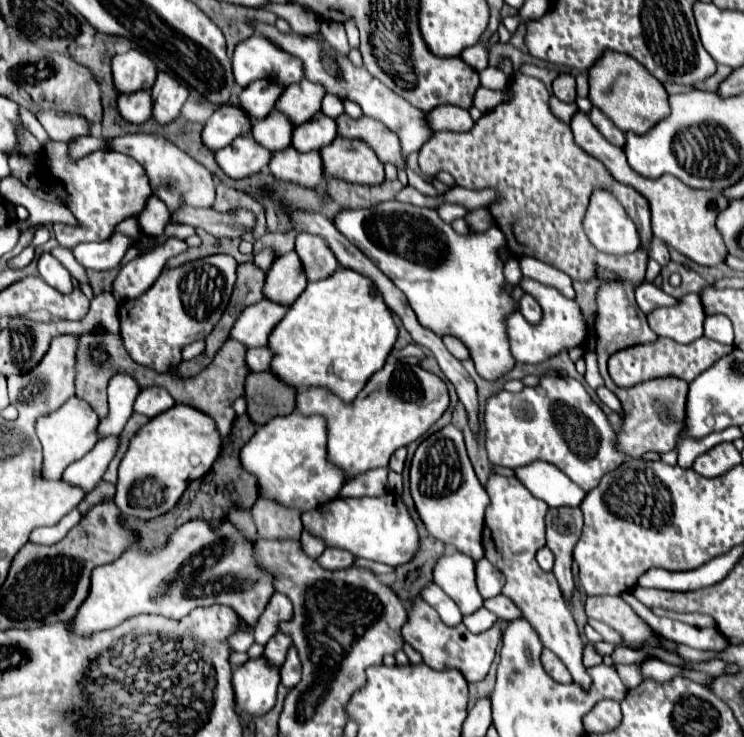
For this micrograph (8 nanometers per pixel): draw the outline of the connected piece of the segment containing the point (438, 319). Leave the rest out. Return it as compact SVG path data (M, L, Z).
M398 200L358 210L338 210L332 222L406 294L420 324L438 336L452 334L470 348L482 378L496 380L514 368L504 320L516 310L516 304L504 290L504 264L498 258L498 248L506 246L506 240L498 226L484 234L460 236L438 218L436 210Z

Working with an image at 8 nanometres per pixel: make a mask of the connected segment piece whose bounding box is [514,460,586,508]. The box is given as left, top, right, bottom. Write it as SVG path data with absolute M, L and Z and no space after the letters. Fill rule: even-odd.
M534 460L522 468L514 468L516 478L550 508L580 506L586 492L576 486L560 468L546 460Z

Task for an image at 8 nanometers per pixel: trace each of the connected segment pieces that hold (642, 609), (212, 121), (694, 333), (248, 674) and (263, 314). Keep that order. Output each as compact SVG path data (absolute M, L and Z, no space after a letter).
M624 592L620 594L620 598L624 598L634 608L634 612L642 620L646 620L646 624L652 626L654 632L658 632L664 638L670 638L670 640L676 640L680 644L700 648L700 650L720 650L727 647L728 642L718 628L696 628L678 620L660 618L650 608L646 608L632 592Z
M232 104L222 106L204 124L202 144L210 152L218 152L220 148L228 146L236 136L240 136L242 130L248 130L250 126L252 126L252 120L248 120L238 106L232 106Z
M698 292L680 298L678 306L656 308L648 314L648 324L658 336L668 336L680 344L690 344L704 334L704 306Z
M264 658L248 660L232 672L236 708L250 716L264 716L276 704L278 684L278 668L272 668Z
M268 300L248 306L236 320L230 338L238 340L246 348L260 348L268 344L268 334L286 314L286 306L276 306Z

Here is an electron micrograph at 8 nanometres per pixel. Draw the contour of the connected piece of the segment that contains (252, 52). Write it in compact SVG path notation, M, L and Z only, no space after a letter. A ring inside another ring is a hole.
M254 34L236 46L236 50L232 54L232 68L234 68L236 84L242 88L246 88L254 80L272 80L272 82L278 82L282 86L290 86L294 82L304 80L302 60L288 54L278 44L274 44L272 40L268 40L266 36L260 36L260 34Z

